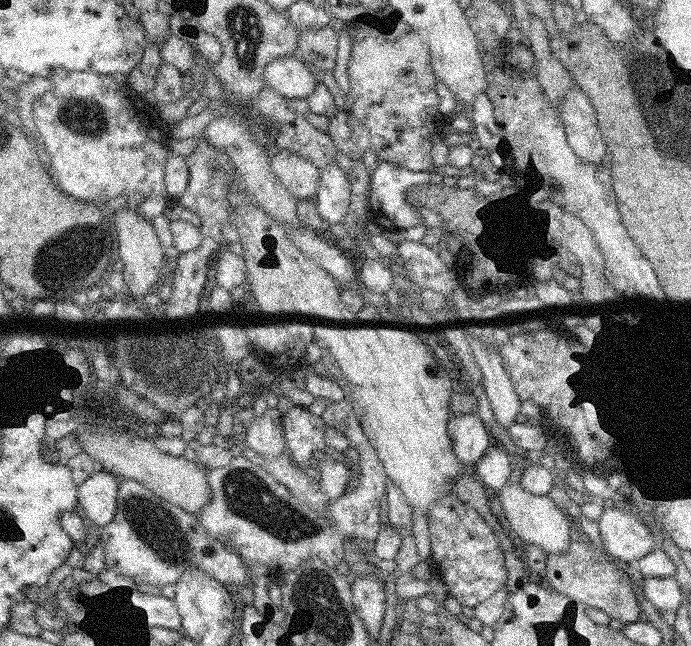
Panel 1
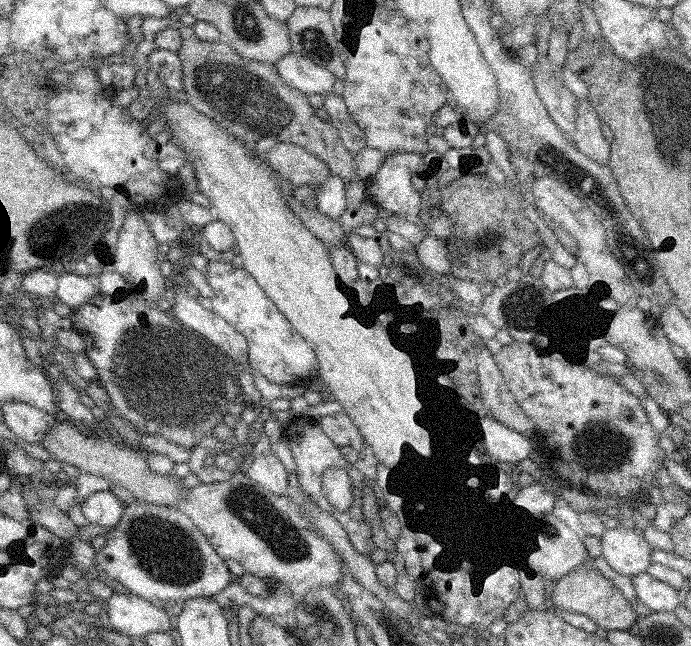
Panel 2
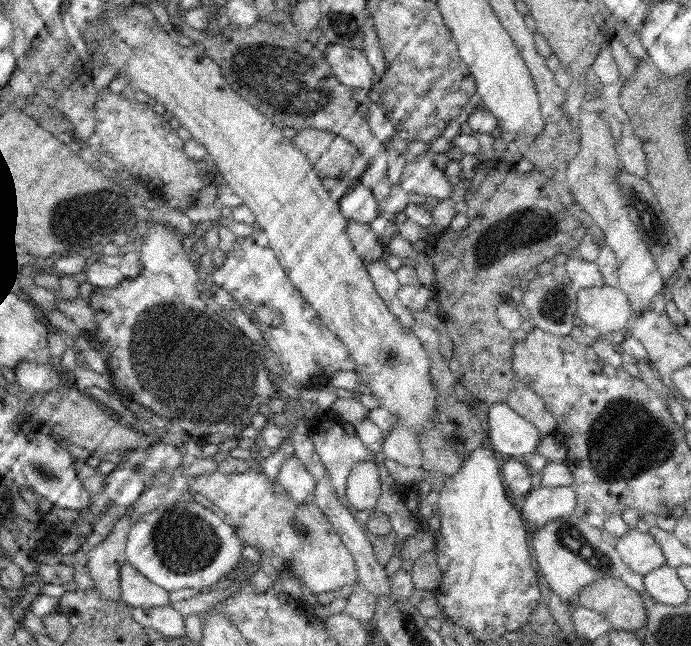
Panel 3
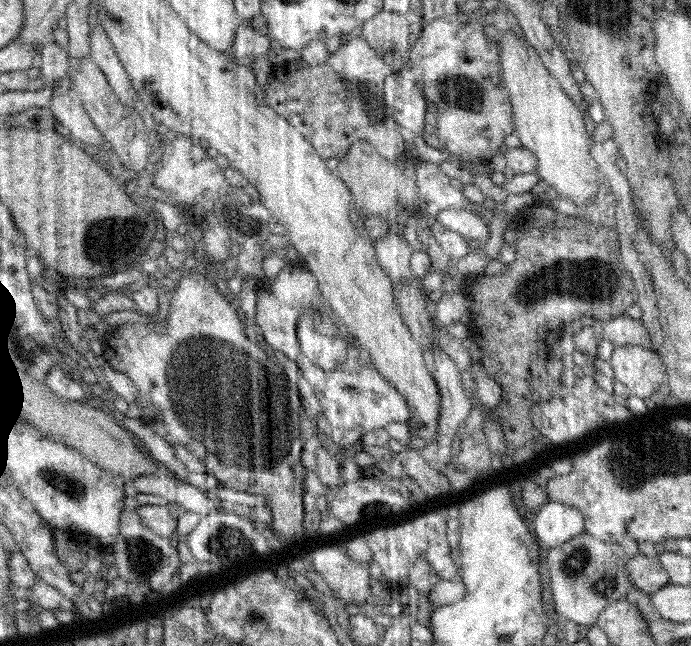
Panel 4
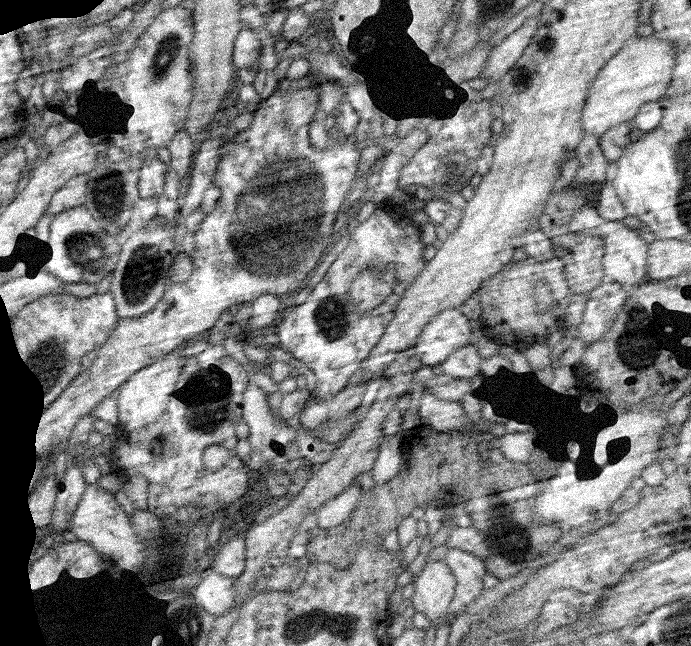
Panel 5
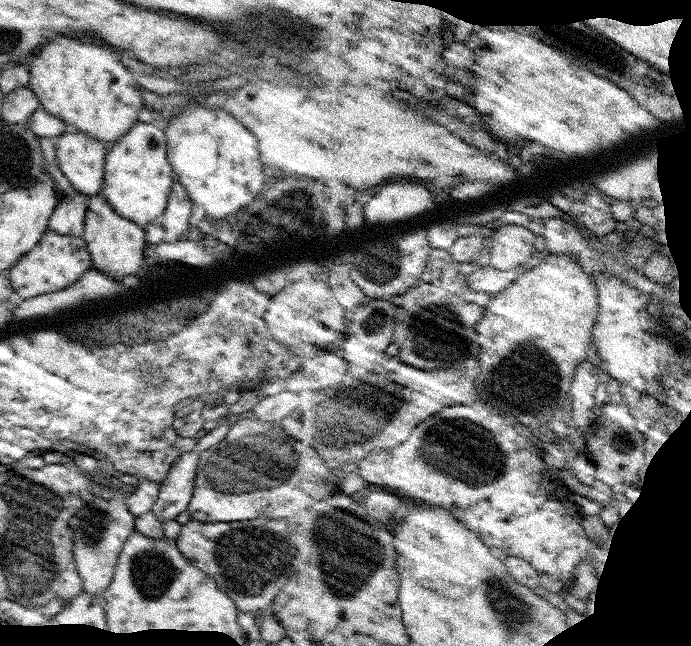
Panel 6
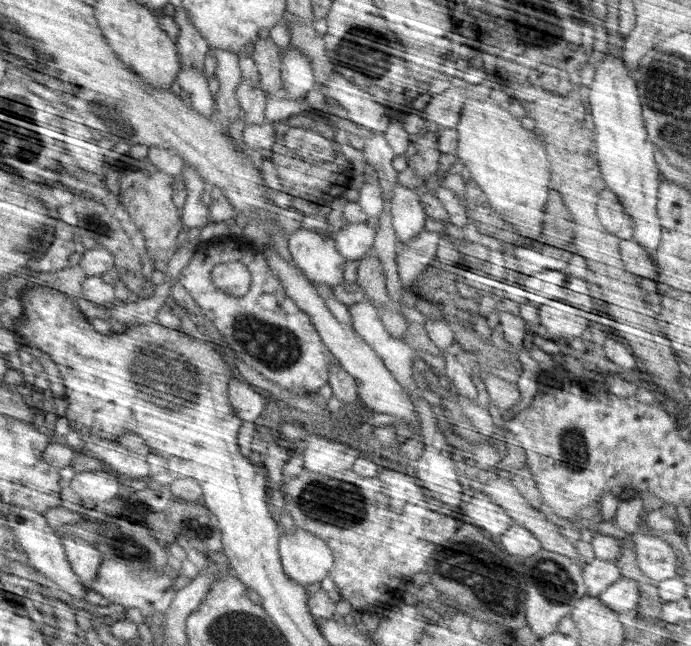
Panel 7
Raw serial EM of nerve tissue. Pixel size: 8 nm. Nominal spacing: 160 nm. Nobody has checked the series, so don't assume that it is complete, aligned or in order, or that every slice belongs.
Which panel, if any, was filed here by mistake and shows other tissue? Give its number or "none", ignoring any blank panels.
6

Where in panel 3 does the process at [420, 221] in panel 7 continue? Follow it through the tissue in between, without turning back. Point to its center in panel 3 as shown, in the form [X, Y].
[421, 177]

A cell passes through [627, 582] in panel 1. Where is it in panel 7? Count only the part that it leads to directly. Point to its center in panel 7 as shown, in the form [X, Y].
[600, 635]

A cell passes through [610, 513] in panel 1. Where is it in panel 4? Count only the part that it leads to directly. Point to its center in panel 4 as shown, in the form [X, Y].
[646, 574]

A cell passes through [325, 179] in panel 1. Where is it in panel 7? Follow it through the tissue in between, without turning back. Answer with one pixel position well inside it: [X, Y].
[314, 254]

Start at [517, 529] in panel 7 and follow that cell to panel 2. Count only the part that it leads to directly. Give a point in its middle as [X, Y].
[535, 500]

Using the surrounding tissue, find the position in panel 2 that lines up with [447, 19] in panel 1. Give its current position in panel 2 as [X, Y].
[447, 9]

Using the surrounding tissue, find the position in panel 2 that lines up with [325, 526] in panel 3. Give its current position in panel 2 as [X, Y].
[304, 537]

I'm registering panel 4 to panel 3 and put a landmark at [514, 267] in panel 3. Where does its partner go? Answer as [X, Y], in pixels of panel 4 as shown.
[556, 319]

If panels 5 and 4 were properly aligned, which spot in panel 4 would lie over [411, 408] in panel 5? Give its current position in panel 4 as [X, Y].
[450, 330]

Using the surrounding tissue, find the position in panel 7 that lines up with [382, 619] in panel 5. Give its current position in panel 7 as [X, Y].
[582, 375]

